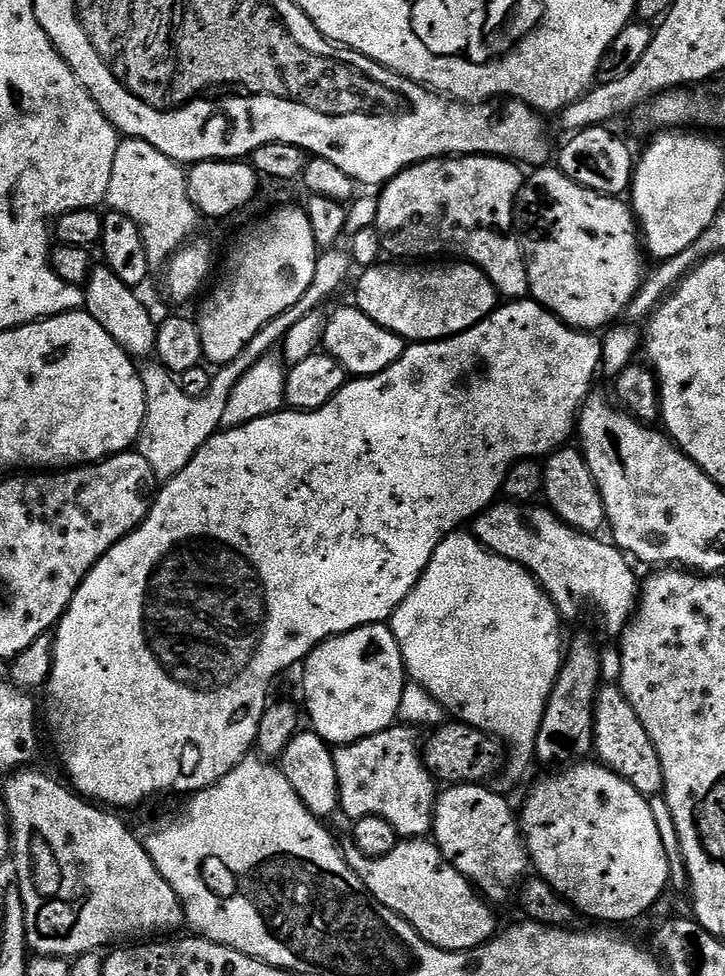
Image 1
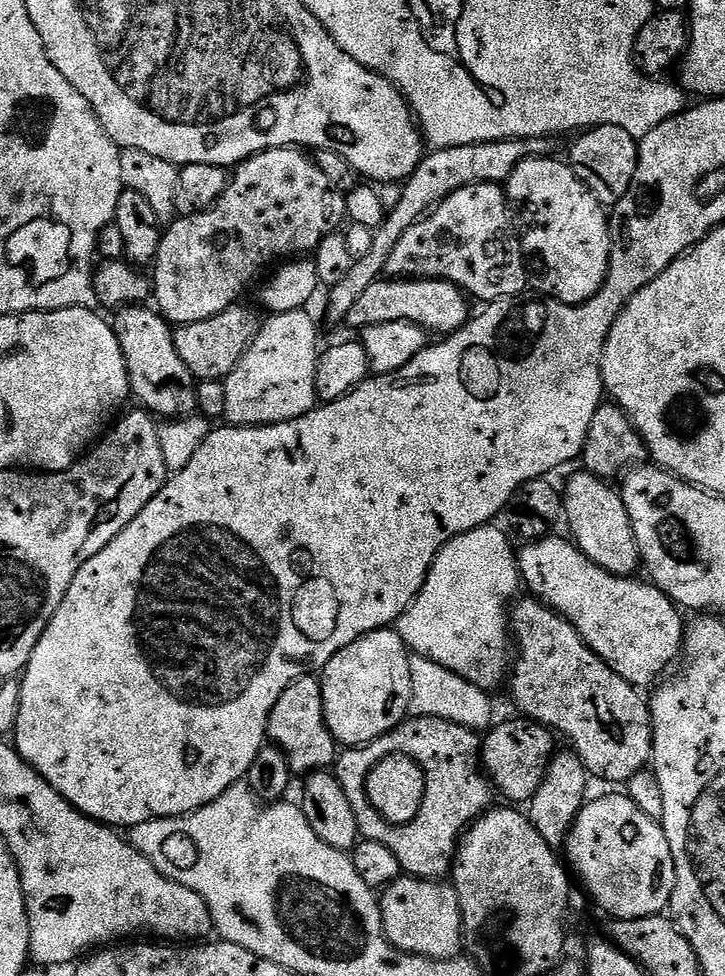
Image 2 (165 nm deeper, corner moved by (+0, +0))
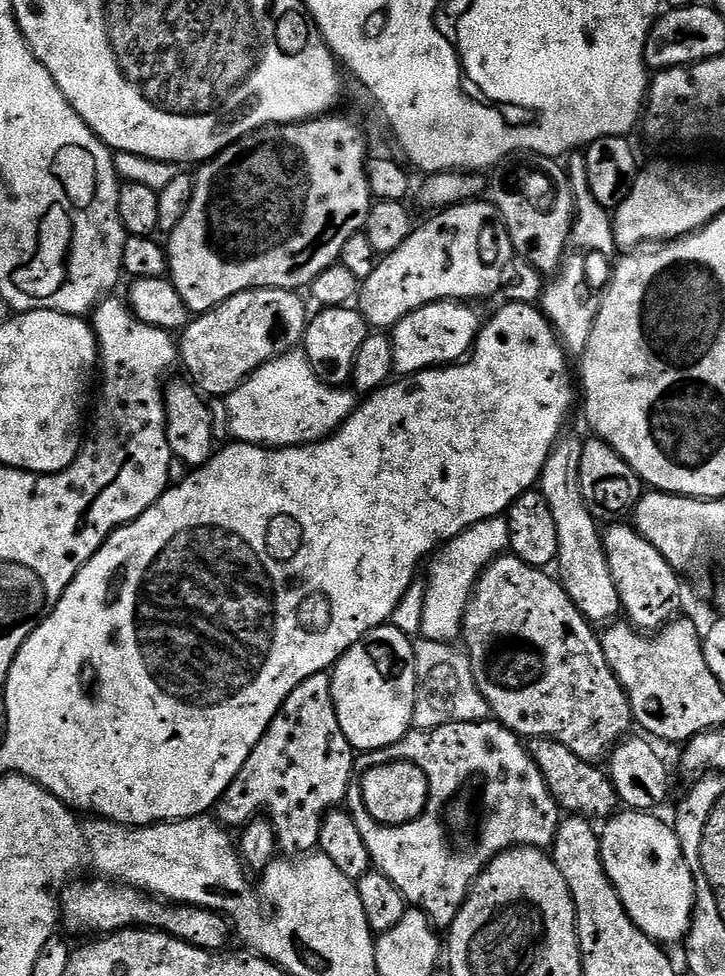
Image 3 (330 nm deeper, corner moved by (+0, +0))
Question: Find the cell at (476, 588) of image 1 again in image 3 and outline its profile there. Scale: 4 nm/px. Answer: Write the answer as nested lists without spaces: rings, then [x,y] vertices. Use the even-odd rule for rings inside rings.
[[[495,516],[489,520],[478,522],[470,526],[462,534],[458,534],[453,540],[448,541],[431,557],[428,568],[428,580],[424,584],[426,590],[426,606],[422,609],[422,636],[425,640],[450,644],[461,639],[464,631],[464,615],[468,609],[468,604],[472,600],[472,592],[476,588],[476,583],[480,581],[480,575],[485,568],[496,559],[503,556],[510,548],[510,530],[508,522],[504,516]]]

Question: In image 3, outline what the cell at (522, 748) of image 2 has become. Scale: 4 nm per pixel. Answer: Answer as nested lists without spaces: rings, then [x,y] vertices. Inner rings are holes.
[[[536,738],[531,741],[530,751],[538,770],[542,770],[546,778],[548,789],[565,813],[589,818],[608,818],[617,811],[616,788],[612,785],[611,775],[605,769],[603,772],[593,761],[578,758],[578,754],[562,746],[562,742]]]

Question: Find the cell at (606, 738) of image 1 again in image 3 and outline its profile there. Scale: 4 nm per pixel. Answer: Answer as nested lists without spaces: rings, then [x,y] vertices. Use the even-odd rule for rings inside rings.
[[[511,554],[497,556],[485,568],[483,574],[480,575],[480,581],[476,583],[476,588],[472,592],[472,600],[469,602],[468,609],[464,615],[462,644],[466,649],[468,660],[472,663],[474,682],[478,686],[482,698],[486,698],[489,713],[499,723],[503,724],[505,728],[510,729],[511,732],[515,732],[521,738],[539,738],[542,740],[562,742],[562,746],[574,750],[574,754],[578,754],[578,758],[600,762],[603,756],[605,759],[611,753],[612,749],[629,735],[628,727],[633,727],[634,724],[632,707],[628,701],[628,695],[624,693],[624,688],[620,685],[619,678],[606,662],[606,654],[600,645],[600,636],[598,635],[597,629],[581,614],[578,606],[574,606],[570,594],[566,594],[564,585],[560,583],[559,579],[555,575],[547,576],[548,574],[545,569],[530,566],[526,562],[519,560],[517,556]]]

